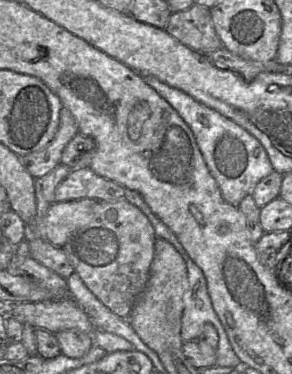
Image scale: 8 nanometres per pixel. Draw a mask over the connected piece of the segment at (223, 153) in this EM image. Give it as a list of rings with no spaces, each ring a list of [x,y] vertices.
[[[141,75],[144,81],[165,99],[192,130],[197,145],[211,175],[216,180],[223,199],[238,207],[255,185],[274,171],[261,142],[246,129],[218,111],[200,103],[180,89],[169,86],[154,76]]]

